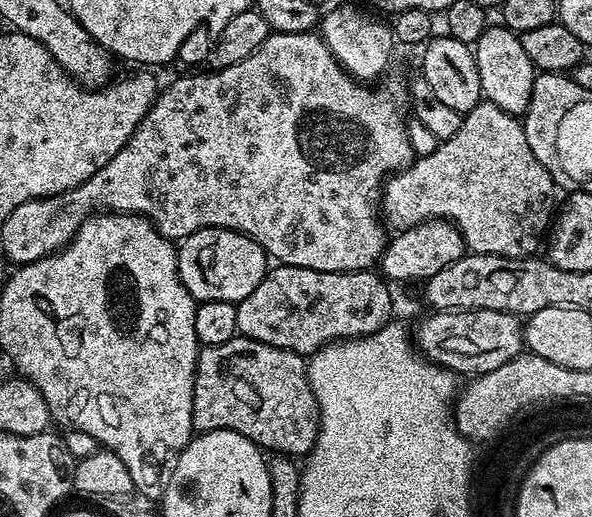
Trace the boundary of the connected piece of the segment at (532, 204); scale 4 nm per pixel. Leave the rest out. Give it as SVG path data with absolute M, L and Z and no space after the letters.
M463 124L456 136L439 141L431 154L415 157L405 170L386 179L380 191L385 221L401 232L421 222L445 219L460 231L471 254L535 257L552 226L556 183L532 156L525 136L517 137L505 138L494 126Z

